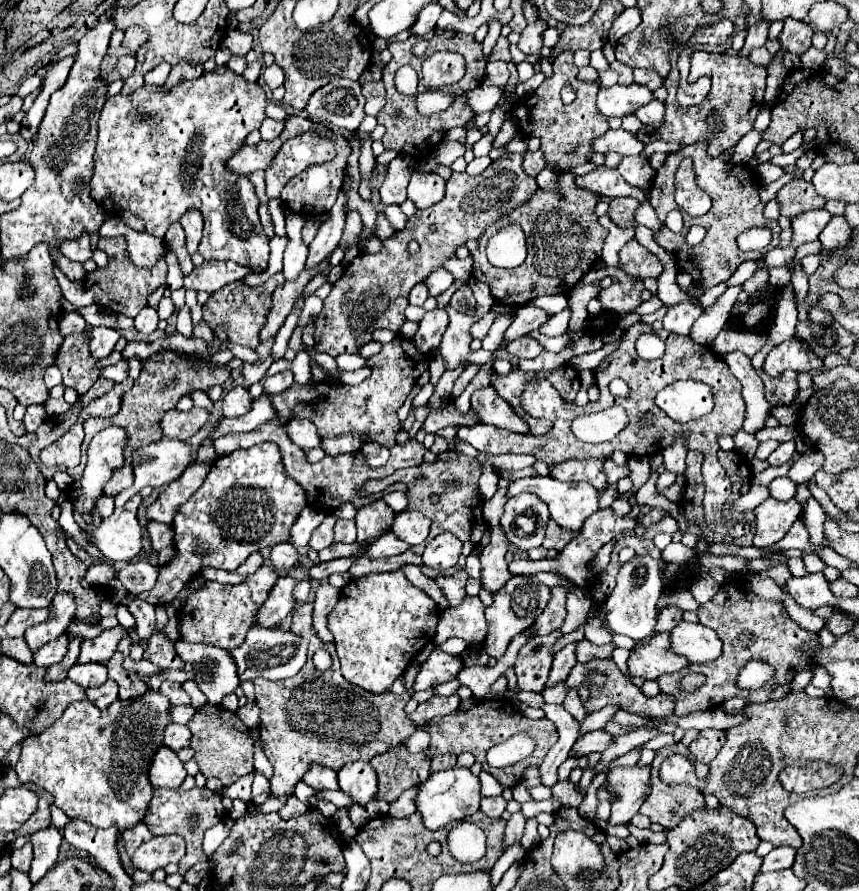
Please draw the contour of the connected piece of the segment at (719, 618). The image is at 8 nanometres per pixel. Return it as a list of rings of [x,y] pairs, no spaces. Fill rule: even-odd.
[[[732,580],[728,584],[724,584],[716,596],[702,604],[698,608],[698,618],[702,624],[706,624],[708,628],[716,630],[718,638],[724,642],[722,648],[722,656],[714,662],[706,662],[706,664],[692,664],[686,666],[684,670],[676,672],[676,674],[664,674],[660,676],[656,682],[660,684],[660,692],[670,694],[676,698],[676,716],[686,716],[692,712],[702,712],[708,708],[716,708],[720,706],[724,700],[734,698],[734,696],[744,696],[748,703],[762,703],[769,700],[770,692],[777,686],[782,684],[790,684],[794,674],[798,670],[814,670],[818,666],[818,652],[820,652],[820,638],[816,632],[808,632],[802,630],[786,612],[782,602],[774,602],[774,600],[762,600],[760,596],[756,596],[746,584],[744,580]],[[806,642],[816,642],[810,650],[802,652],[800,646]],[[754,658],[762,658],[766,662],[770,662],[776,668],[776,680],[767,687],[756,692],[748,692],[748,690],[740,690],[736,688],[736,676],[738,670]],[[688,672],[702,672],[706,674],[706,684],[688,694],[682,692],[678,686],[678,680],[688,674]]]

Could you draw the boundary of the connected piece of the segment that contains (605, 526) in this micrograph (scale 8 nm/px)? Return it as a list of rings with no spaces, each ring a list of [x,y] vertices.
[[[608,508],[608,510],[598,510],[596,514],[592,514],[580,534],[554,558],[554,560],[540,560],[540,562],[534,562],[534,560],[514,560],[510,564],[510,572],[512,574],[534,574],[534,572],[560,572],[564,576],[568,576],[572,582],[574,582],[578,587],[583,589],[589,589],[592,586],[592,577],[589,570],[586,568],[586,564],[594,558],[601,547],[608,543],[614,536],[625,530],[633,530],[636,526],[636,519],[631,518],[631,523],[629,523],[628,518],[622,518],[615,516],[614,512]]]

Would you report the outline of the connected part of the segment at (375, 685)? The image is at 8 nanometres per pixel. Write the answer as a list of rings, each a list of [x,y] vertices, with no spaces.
[[[400,570],[368,574],[358,580],[350,580],[350,584],[342,588],[340,602],[328,614],[328,628],[334,634],[334,644],[342,662],[342,674],[352,684],[368,692],[378,692],[378,694],[386,692],[394,682],[394,678],[398,678],[406,670],[406,666],[414,660],[420,648],[432,642],[436,634],[438,618],[440,618],[440,608],[436,608],[436,602],[426,592],[412,586]]]

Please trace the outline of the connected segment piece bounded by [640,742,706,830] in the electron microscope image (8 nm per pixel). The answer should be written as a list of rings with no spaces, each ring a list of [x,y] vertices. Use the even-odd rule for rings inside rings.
[[[681,742],[658,750],[652,762],[652,792],[648,794],[646,802],[640,808],[642,814],[646,814],[652,822],[662,824],[666,830],[676,828],[680,820],[688,816],[688,812],[706,808],[704,796],[698,790],[690,790],[688,786],[668,786],[660,780],[658,770],[660,770],[662,760],[677,753],[686,756],[693,765],[696,765],[696,759],[688,747]]]

